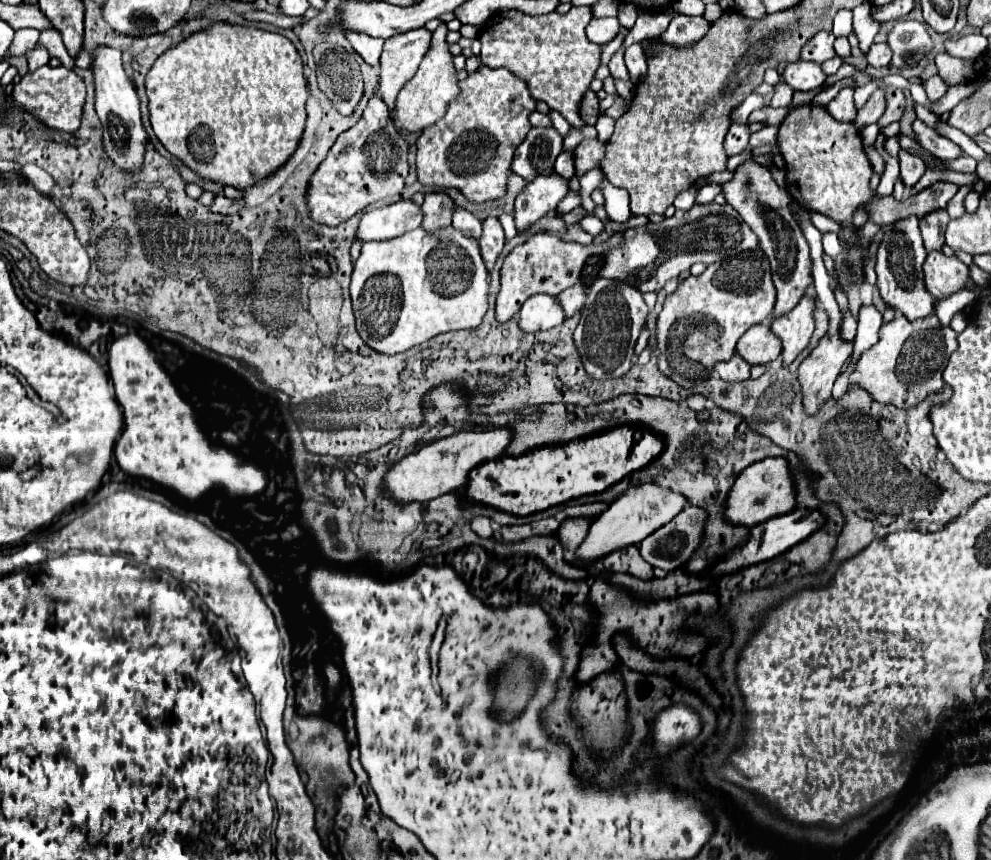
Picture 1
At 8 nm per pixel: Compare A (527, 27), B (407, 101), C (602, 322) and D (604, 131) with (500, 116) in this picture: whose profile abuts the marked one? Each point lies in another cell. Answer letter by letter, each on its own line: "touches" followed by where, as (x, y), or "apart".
A: touches (515, 77)
B: touches (445, 110)
C: apart
D: apart

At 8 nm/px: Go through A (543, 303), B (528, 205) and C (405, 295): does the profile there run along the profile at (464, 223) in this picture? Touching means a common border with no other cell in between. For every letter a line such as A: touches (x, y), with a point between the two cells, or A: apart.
A: apart
B: apart
C: touches (463, 232)

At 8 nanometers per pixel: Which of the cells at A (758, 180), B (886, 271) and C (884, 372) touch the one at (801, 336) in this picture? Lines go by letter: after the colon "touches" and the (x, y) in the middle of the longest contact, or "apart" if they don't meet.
A: touches (791, 308)
B: apart
C: apart

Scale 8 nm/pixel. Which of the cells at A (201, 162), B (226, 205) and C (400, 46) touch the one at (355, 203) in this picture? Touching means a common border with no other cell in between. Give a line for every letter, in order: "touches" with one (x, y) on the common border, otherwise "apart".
A: apart
B: apart
C: touches (383, 101)

